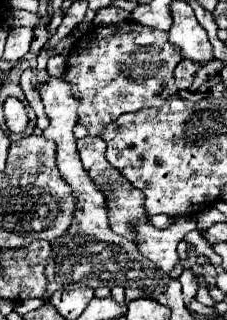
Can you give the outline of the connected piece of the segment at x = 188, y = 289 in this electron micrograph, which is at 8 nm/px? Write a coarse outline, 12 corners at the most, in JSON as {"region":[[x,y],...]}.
{"region":[[191,268],[179,276],[185,304],[197,294],[197,280]]}

